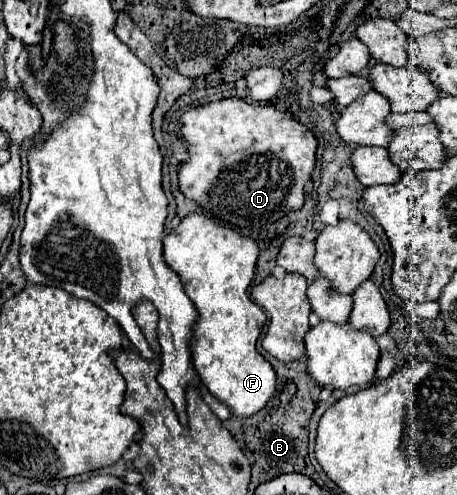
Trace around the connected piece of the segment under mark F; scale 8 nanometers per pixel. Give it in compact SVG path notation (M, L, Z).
M204 214L186 216L170 234L164 236L164 262L180 276L184 284L184 292L192 298L194 308L198 310L198 320L194 322L194 334L190 338L190 354L192 364L208 388L208 392L224 402L228 410L238 418L250 418L260 412L270 396L276 390L276 372L272 364L256 350L256 340L266 322L266 314L260 306L256 306L248 296L248 286L254 278L258 244L238 232L220 226L214 218L206 218Z

